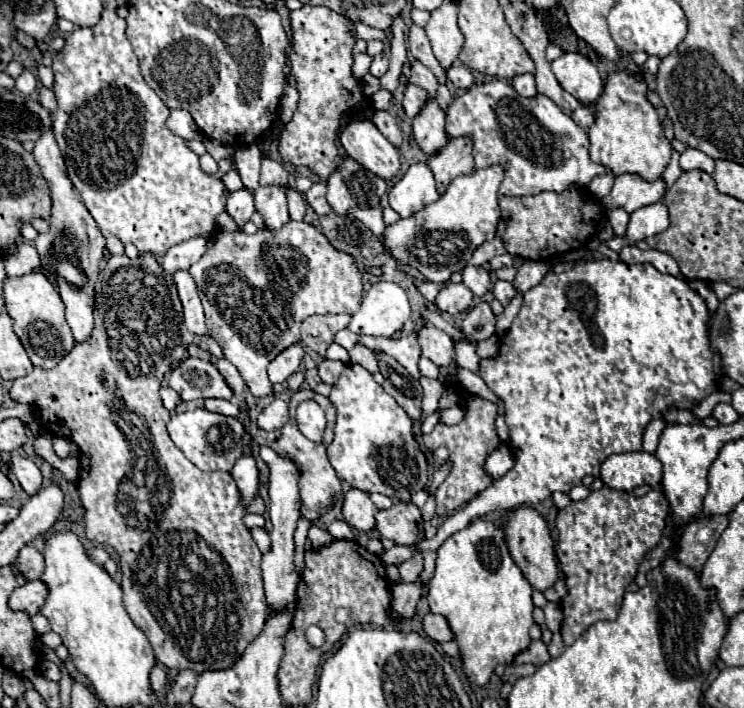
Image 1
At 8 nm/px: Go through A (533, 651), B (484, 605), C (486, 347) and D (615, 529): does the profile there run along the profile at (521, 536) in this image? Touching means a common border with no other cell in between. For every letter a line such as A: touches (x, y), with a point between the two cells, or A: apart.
A: apart
B: touches (514, 560)
C: apart
D: touches (556, 558)

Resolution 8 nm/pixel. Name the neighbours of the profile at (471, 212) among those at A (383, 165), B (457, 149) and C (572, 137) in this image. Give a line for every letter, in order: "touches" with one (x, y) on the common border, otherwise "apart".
A: apart
B: touches (456, 177)
C: touches (503, 175)

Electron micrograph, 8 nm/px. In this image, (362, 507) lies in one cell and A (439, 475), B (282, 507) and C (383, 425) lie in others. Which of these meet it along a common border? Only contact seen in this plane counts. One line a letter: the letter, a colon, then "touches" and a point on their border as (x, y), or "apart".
A: apart
B: apart
C: touches (360, 489)

